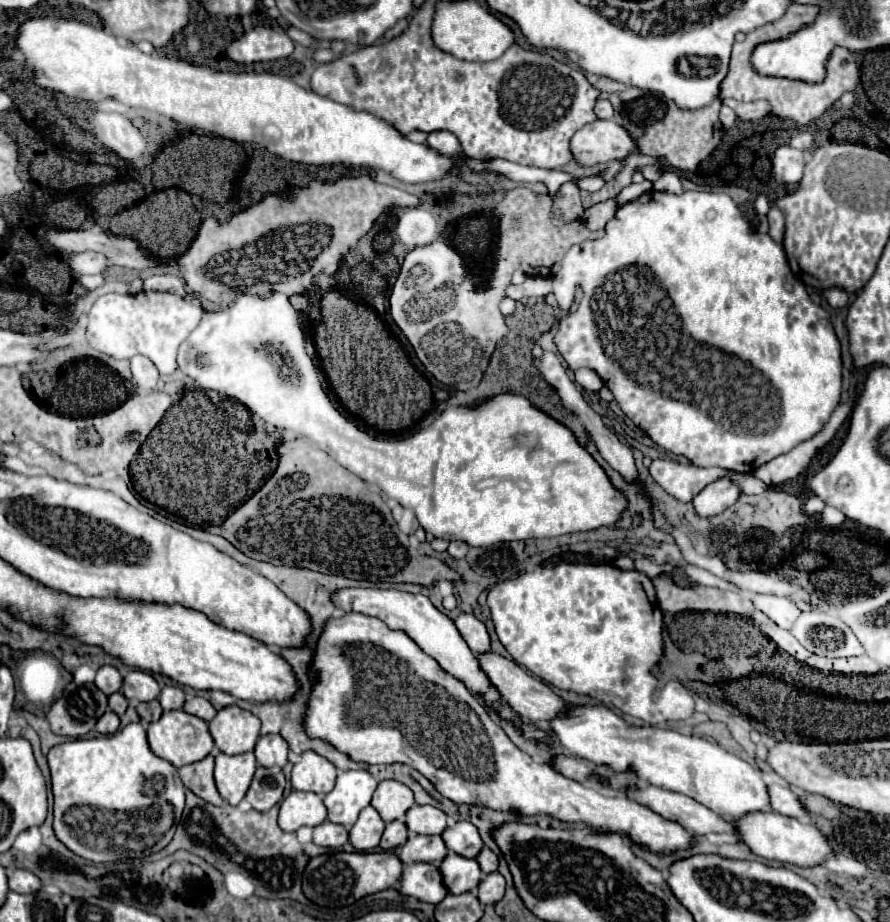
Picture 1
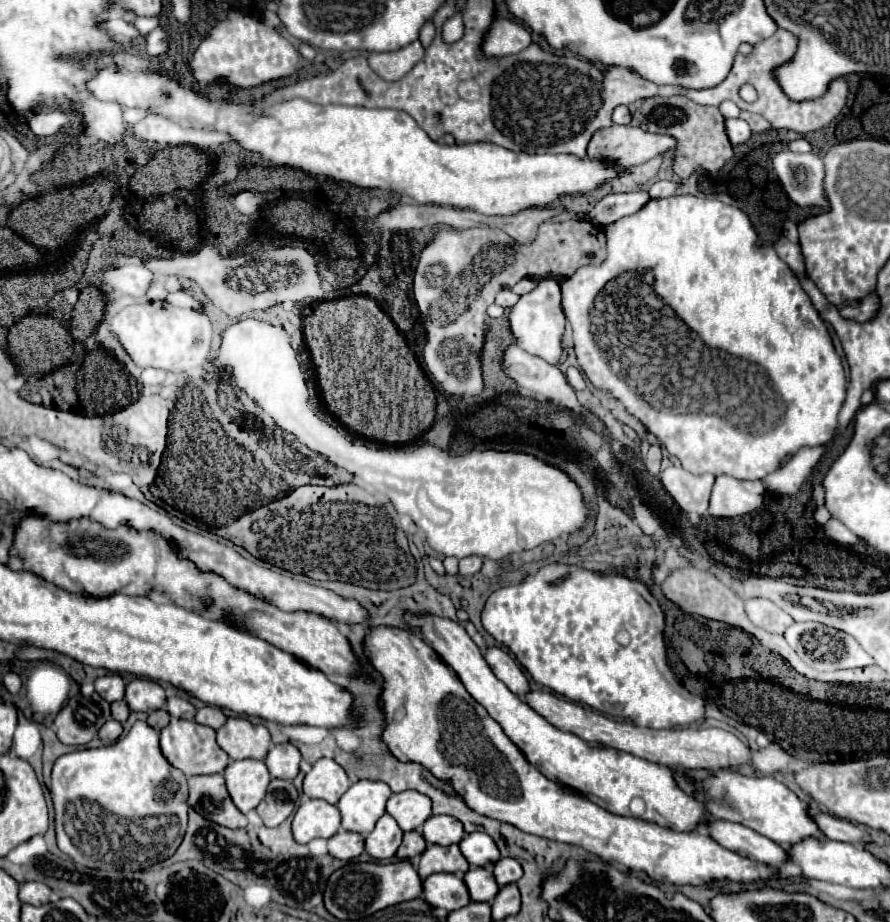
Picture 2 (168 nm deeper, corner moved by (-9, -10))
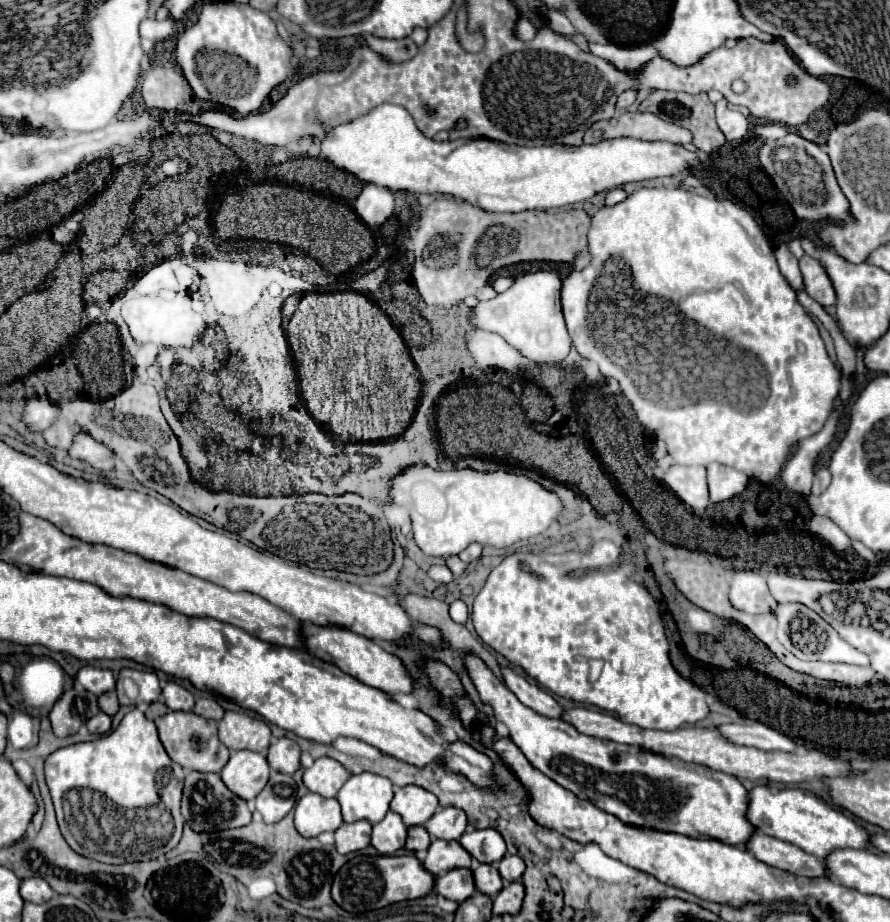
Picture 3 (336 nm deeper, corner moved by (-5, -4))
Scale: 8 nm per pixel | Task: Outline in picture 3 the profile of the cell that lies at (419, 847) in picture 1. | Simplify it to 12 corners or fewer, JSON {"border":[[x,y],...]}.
{"border":[[433,840],[423,866],[435,876],[469,868],[457,840]]}

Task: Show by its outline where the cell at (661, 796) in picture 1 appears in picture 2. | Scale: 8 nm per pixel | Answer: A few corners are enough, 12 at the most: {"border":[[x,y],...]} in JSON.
{"border":[[711,818],[709,836],[723,848],[763,864],[787,860],[773,840]]}

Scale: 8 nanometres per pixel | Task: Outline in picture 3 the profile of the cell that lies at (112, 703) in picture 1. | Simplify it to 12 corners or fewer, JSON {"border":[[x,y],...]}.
{"border":[[105,692],[99,696],[99,708],[107,716],[119,710],[117,694]]}

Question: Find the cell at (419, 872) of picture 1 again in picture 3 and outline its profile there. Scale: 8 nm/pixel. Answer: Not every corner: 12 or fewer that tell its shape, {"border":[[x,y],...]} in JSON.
{"border":[[469,868],[437,876],[437,894],[463,902],[475,892]]}

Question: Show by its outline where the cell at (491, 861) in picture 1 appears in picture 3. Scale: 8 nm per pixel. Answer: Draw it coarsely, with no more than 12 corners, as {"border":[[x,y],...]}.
{"border":[[507,854],[499,862],[499,874],[507,882],[515,882],[525,872],[519,856]]}

